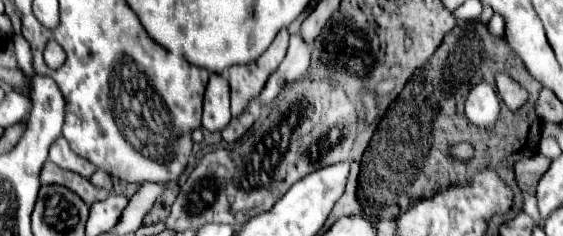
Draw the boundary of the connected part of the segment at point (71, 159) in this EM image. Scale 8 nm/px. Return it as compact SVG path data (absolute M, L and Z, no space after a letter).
M58 138L52 146L50 146L50 154L48 154L48 160L54 162L56 166L64 168L64 170L70 170L70 172L76 172L84 178L90 178L96 170L92 168L92 164L88 164L84 158L76 156L70 148L68 148L68 142L64 138Z

